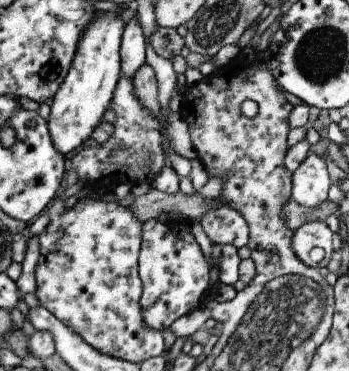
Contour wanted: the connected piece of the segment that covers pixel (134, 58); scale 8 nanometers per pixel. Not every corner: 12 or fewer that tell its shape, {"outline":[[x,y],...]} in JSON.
{"outline":[[137,16],[123,26],[119,52],[121,76],[132,80],[145,63]]}

